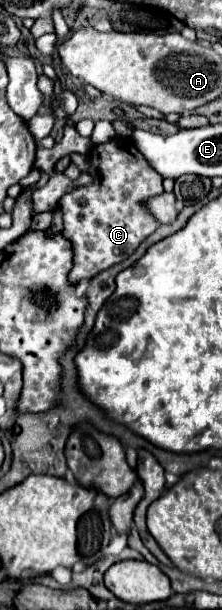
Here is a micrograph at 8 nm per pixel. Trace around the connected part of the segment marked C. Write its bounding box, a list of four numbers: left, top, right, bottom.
[57,138,163,284]

